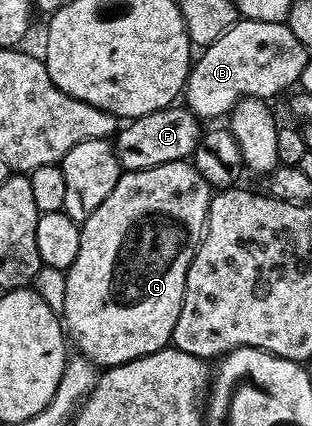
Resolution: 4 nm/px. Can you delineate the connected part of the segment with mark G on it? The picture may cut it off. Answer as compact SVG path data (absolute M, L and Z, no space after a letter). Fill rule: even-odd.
M188 160L175 163L163 163L159 167L147 167L134 173L122 172L121 178L115 183L115 191L95 207L93 214L81 225L81 238L79 239L79 255L75 255L75 263L64 274L65 277L65 313L63 309L63 324L68 336L78 345L80 356L92 361L94 366L108 367L110 365L122 365L128 361L139 359L143 355L151 355L155 351L166 348L172 342L175 323L179 319L179 311L185 294L187 283L187 267L191 267L191 259L195 251L201 245L201 239L205 236L205 224L207 223L207 211L211 186L205 182L203 175L199 175L197 168Z

